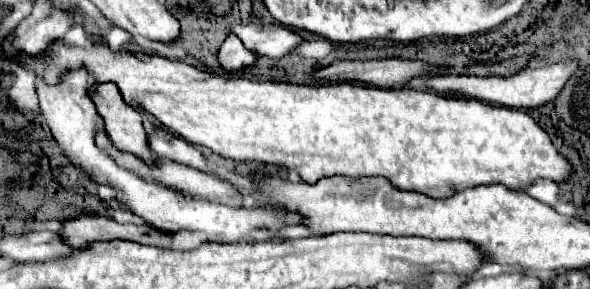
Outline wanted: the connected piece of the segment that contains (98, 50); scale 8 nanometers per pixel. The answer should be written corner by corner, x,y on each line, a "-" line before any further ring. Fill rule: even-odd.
57,43
51,51
45,51
41,55
27,55
27,53
19,53
17,61
23,69
33,71
35,75
43,77
45,83
49,85
57,85
61,83
61,79
69,73
69,71
77,71
77,69
87,69
87,73
93,75
95,83
115,83
123,95
123,99
129,105
139,107
141,111
151,113
155,119
159,119
167,131
171,131
173,135
193,143
193,145
205,145
209,149
213,149
215,153
229,157
229,159
237,159
237,161
259,161
259,163
267,163
267,165
277,165
277,167
285,167
285,169
295,169
301,179
305,183
317,183
321,177
333,177
333,175
345,175
345,177
387,177
391,181
391,185
395,189
405,189
405,191
419,191
431,197
449,197
455,195
457,191
463,191
467,187
477,187
477,185
489,185
489,183
503,183
507,189
525,189
529,185
533,185
537,179
549,179
553,183
565,183
569,181
569,177
573,175
573,165
567,157
563,157
555,145
551,143
549,135
545,129
541,129
531,115
517,111
517,109
507,109
507,107
491,107
483,101
475,101
475,99
463,99
463,97
443,97
437,93
429,93
429,91
417,91
417,89
379,89
379,87
365,87
365,85
353,85
353,83
327,83
327,85
297,85
297,83
279,83
279,81
257,81
257,79
235,79
235,77
225,77
225,75
217,75
217,73
207,73
207,71
199,71
193,65
181,63
181,61
171,61
159,55
147,55
147,53
131,53
131,51
113,51
109,49
105,43
93,43
91,49
83,49
77,45
69,45
69,43

